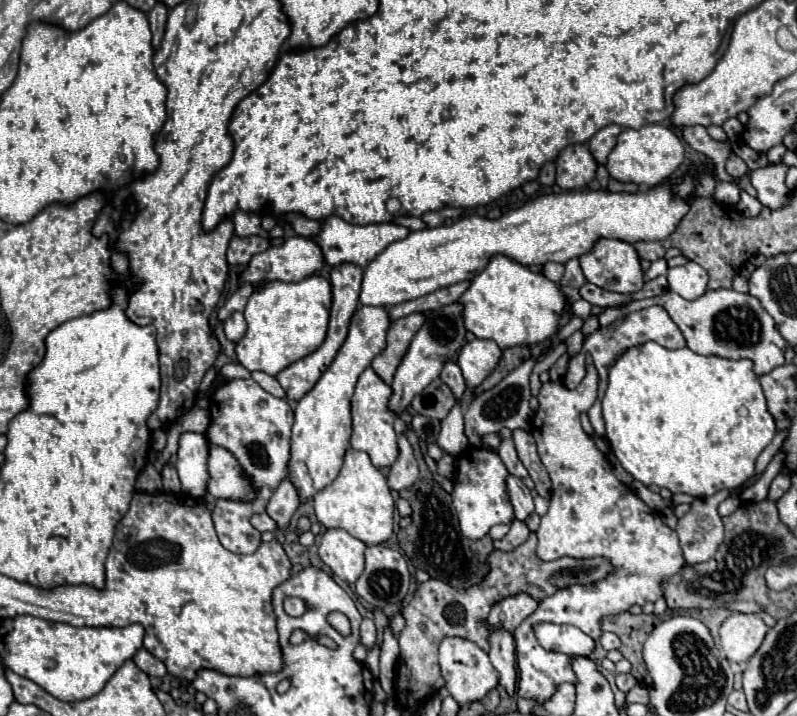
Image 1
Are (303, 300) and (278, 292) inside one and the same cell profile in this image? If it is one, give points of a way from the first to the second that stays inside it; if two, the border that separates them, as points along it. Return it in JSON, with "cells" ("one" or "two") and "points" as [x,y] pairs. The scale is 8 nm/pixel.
{"cells":"one","points":[[291,303]]}

